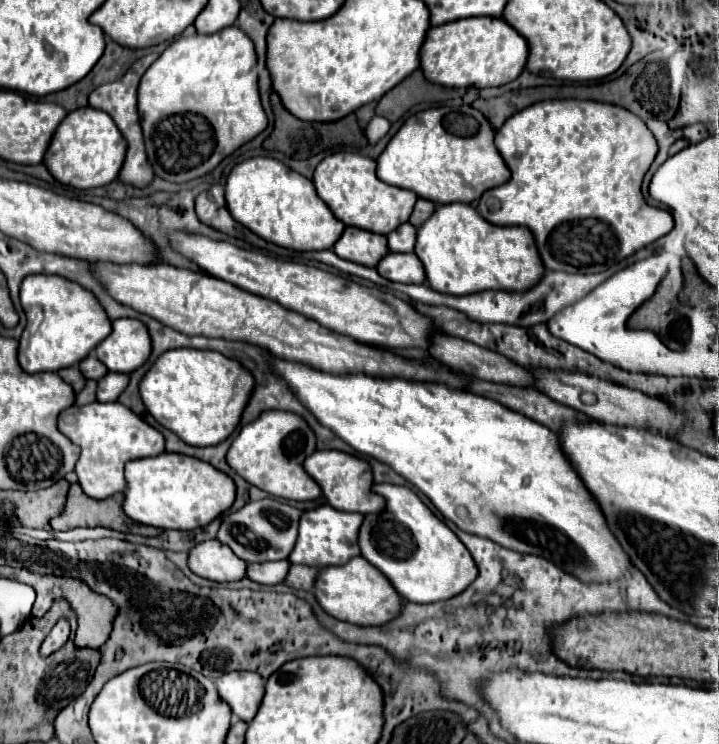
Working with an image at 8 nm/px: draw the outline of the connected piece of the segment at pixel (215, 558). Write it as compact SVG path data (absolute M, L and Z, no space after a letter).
M206 540L192 548L188 566L194 574L214 582L234 582L246 578L246 562L230 546L218 540Z

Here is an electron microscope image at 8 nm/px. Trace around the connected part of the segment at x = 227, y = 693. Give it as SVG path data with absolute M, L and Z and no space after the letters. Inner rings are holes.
M228 672L216 680L216 688L240 720L248 724L254 720L264 696L264 680L258 672Z

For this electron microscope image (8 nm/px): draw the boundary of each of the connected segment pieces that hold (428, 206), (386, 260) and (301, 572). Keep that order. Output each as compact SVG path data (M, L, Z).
M418 198L416 206L414 206L414 212L412 212L412 216L410 216L410 224L414 224L416 228L420 228L420 226L432 216L434 210L436 210L436 204L434 204L434 202L424 200L424 198Z
M390 252L380 260L376 270L392 280L392 282L402 282L402 284L422 284L426 280L424 266L416 254L396 254Z
M292 564L284 584L294 590L312 590L316 576L318 576L318 568L306 568L300 564Z

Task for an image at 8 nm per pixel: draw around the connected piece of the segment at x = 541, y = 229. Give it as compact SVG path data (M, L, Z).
M594 100L536 102L510 116L496 132L494 142L506 160L512 178L502 186L484 192L478 212L490 224L530 228L548 270L572 274L602 272L612 258L622 260L674 228L672 214L646 204L640 192L642 178L658 154L658 142L650 128L622 106Z

